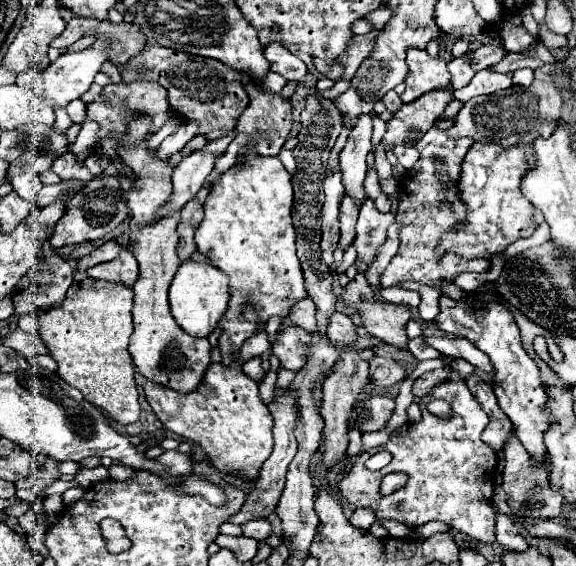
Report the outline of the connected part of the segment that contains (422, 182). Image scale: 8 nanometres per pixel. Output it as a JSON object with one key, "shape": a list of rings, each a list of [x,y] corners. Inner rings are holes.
{"shape":[[[433,126],[416,144],[420,151],[417,163],[405,172],[405,178],[401,182],[401,196],[395,222],[399,228],[399,252],[389,262],[387,270],[381,276],[381,288],[395,286],[401,282],[421,282],[427,286],[445,286],[453,284],[455,278],[463,272],[477,272],[485,274],[491,268],[489,260],[467,260],[459,254],[437,254],[435,248],[439,244],[439,236],[445,232],[457,232],[459,224],[465,222],[467,206],[459,198],[459,180],[461,180],[461,164],[469,148],[473,146],[473,138],[451,138],[447,130],[441,130]],[[443,156],[443,158],[441,158]],[[443,168],[443,170],[437,170]],[[435,172],[435,174],[433,174]]]}

